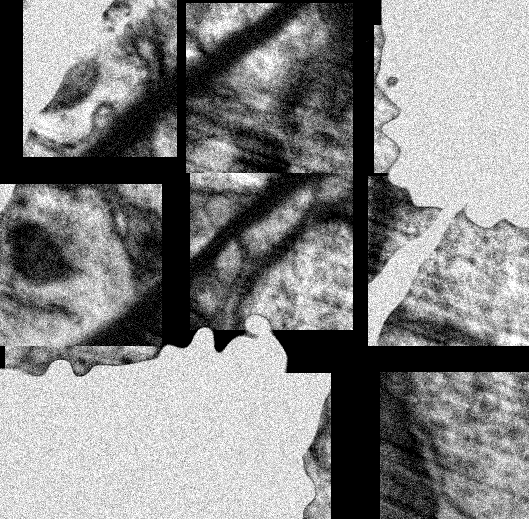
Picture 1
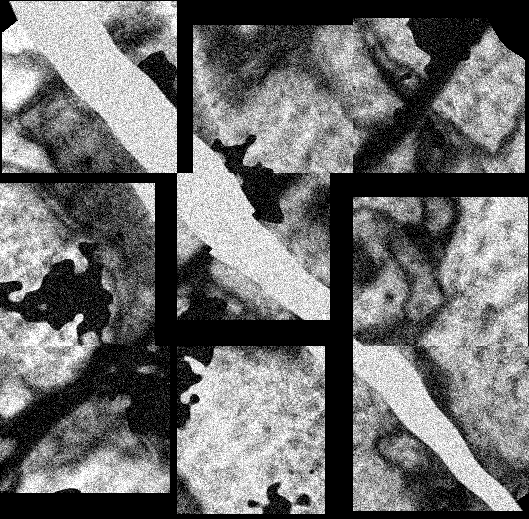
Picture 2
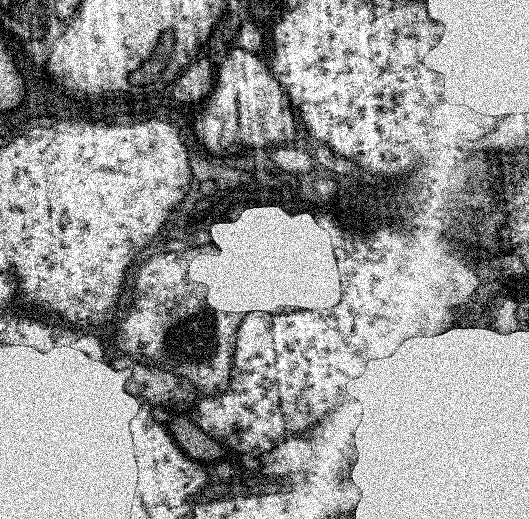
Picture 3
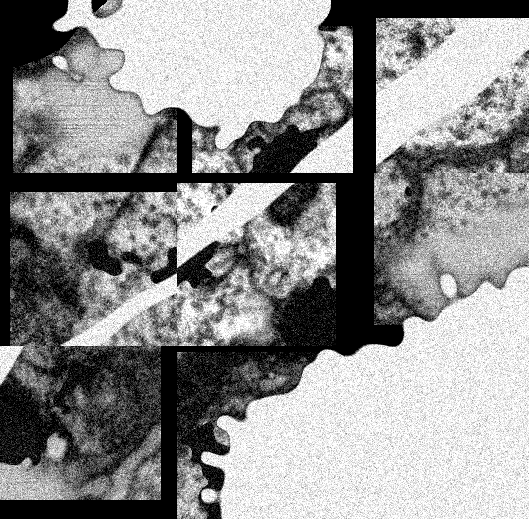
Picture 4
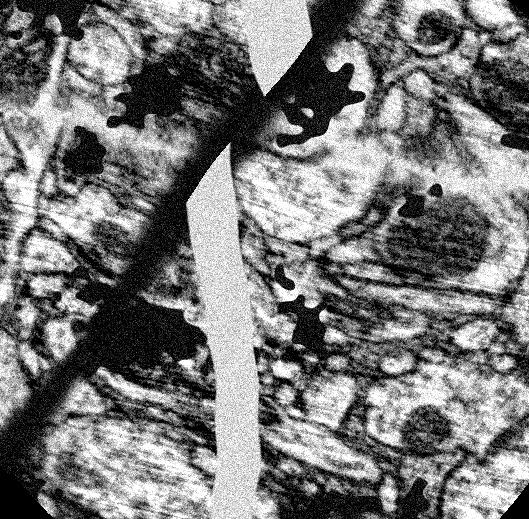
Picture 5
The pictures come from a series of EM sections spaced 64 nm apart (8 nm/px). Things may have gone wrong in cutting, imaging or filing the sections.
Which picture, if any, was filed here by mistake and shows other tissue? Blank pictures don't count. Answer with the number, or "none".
5

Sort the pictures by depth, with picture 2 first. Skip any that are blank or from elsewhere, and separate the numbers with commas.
2, 1, 3, 4

